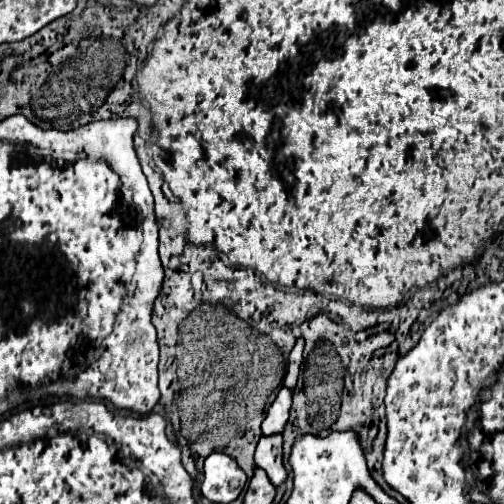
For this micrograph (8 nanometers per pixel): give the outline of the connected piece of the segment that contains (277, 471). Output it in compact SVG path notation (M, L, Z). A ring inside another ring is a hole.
M280 433L262 435L256 445L254 461L260 469L264 469L268 473L268 479L274 485L284 483L286 469L282 465L282 435Z

